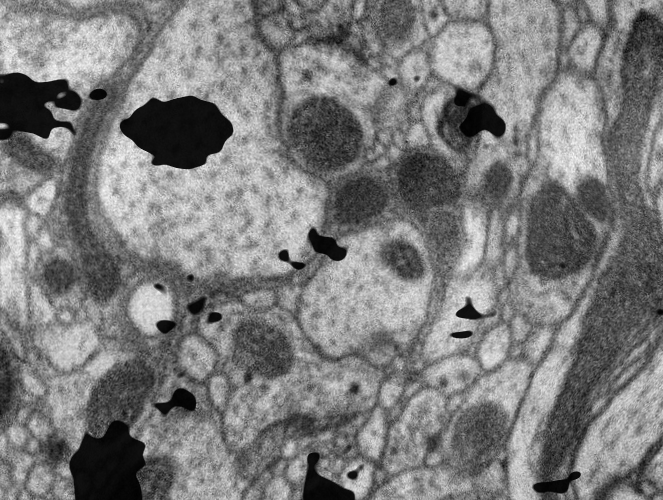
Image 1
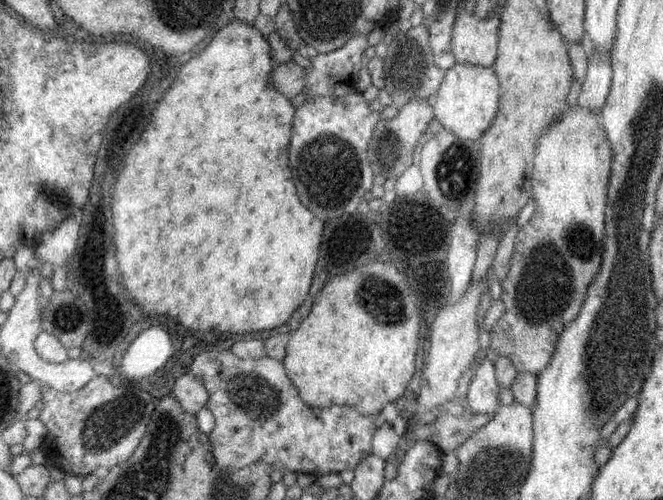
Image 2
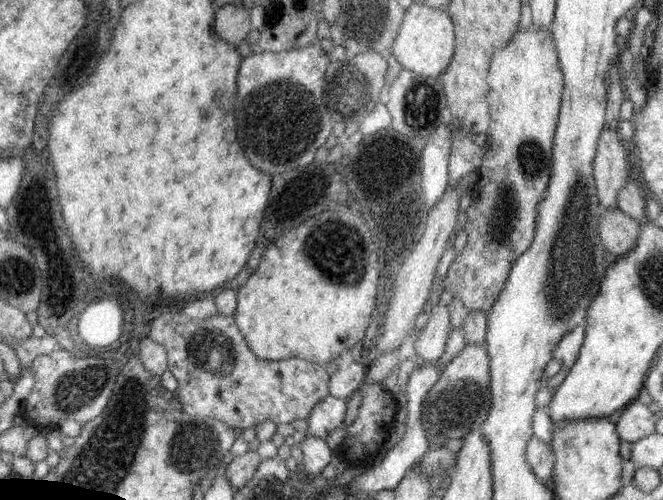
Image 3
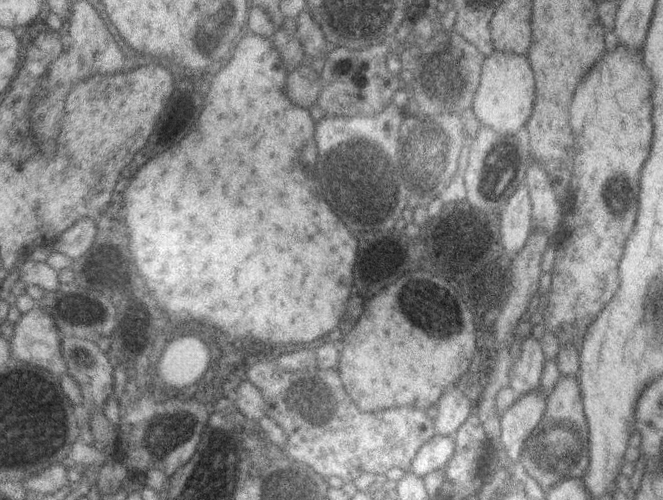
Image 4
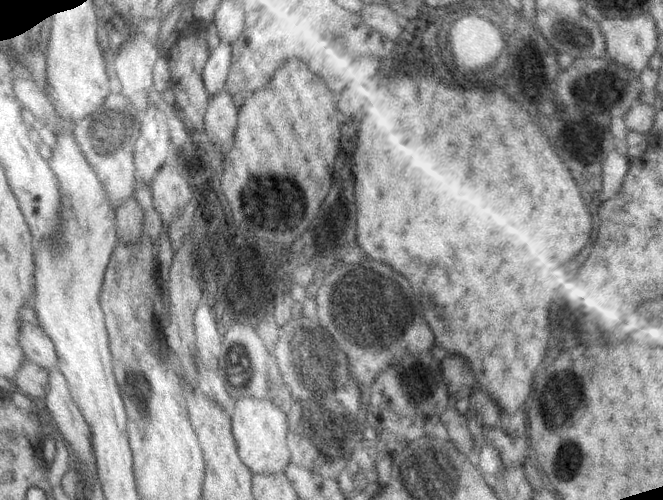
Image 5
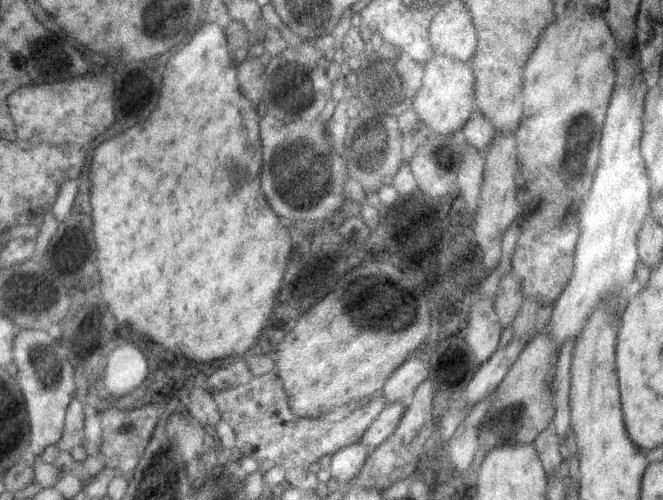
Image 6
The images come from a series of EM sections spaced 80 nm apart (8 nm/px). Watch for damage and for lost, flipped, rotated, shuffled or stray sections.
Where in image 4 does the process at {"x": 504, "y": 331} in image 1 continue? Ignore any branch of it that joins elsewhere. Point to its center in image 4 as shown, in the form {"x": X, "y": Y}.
{"x": 525, "y": 373}

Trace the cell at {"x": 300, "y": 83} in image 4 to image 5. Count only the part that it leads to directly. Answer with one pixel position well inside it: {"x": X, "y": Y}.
{"x": 461, "y": 381}

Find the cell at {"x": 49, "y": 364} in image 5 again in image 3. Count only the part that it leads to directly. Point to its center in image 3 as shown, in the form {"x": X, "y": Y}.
{"x": 618, "y": 232}

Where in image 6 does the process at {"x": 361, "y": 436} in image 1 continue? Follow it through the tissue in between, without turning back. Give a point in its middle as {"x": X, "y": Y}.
{"x": 381, "y": 428}

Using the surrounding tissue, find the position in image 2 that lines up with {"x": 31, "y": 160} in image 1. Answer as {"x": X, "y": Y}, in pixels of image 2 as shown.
{"x": 54, "y": 198}

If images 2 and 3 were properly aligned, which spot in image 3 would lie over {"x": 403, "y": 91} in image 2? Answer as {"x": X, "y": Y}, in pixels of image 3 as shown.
{"x": 363, "y": 30}

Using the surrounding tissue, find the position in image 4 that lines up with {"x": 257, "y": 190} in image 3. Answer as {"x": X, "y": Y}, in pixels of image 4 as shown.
{"x": 351, "y": 244}

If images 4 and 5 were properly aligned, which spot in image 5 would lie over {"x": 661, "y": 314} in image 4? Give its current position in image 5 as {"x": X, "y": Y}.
{"x": 45, "y": 285}

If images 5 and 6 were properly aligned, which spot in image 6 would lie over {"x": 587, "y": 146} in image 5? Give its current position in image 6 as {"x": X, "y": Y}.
{"x": 73, "y": 242}

